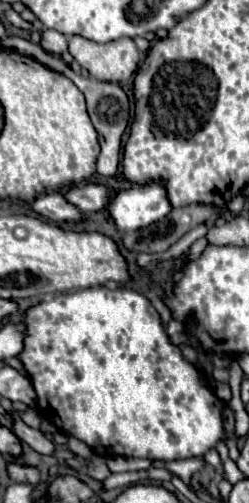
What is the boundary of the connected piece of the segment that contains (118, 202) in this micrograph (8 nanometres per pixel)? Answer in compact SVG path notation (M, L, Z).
M157 182L147 186L133 186L117 192L109 202L109 212L121 232L145 228L161 220L171 210L165 188Z

